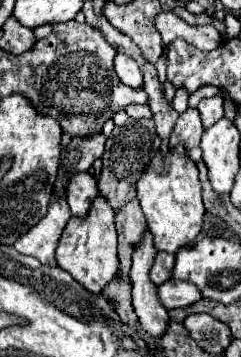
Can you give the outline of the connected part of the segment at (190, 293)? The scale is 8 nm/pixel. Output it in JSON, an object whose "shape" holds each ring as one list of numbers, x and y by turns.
{"shape":[[166,281,158,285,158,299,166,309,188,307,200,299,200,291,188,281]]}

